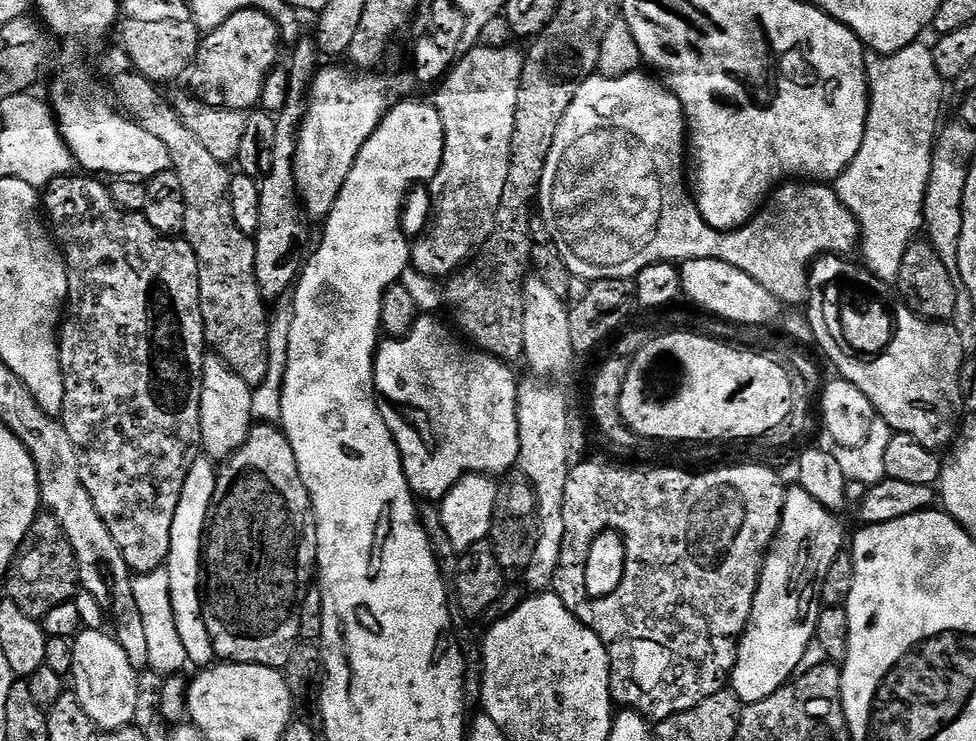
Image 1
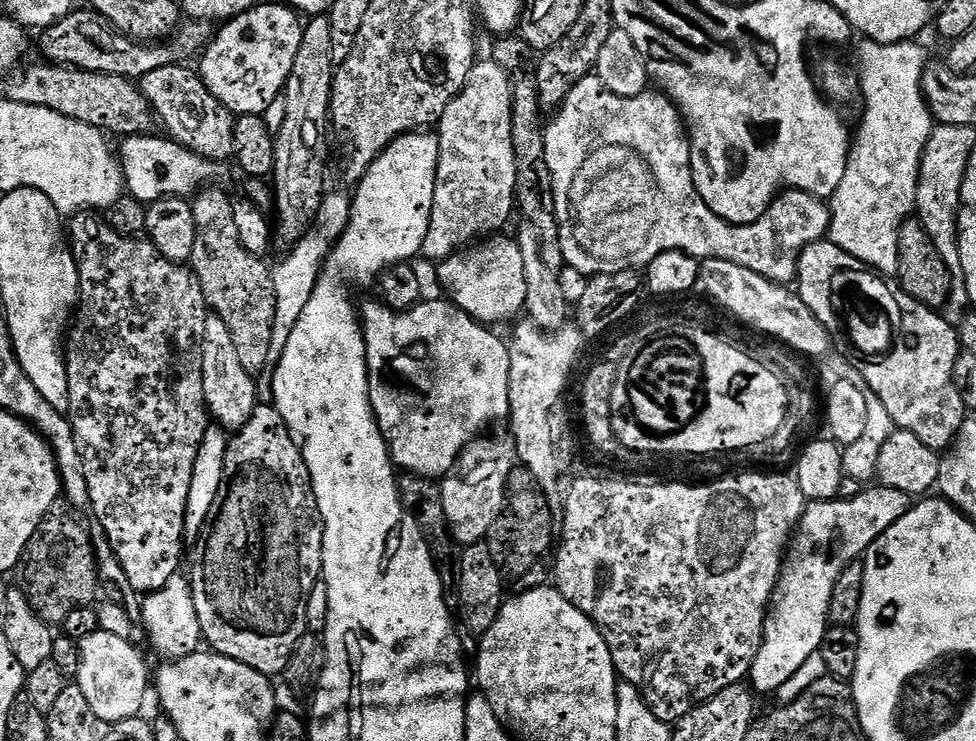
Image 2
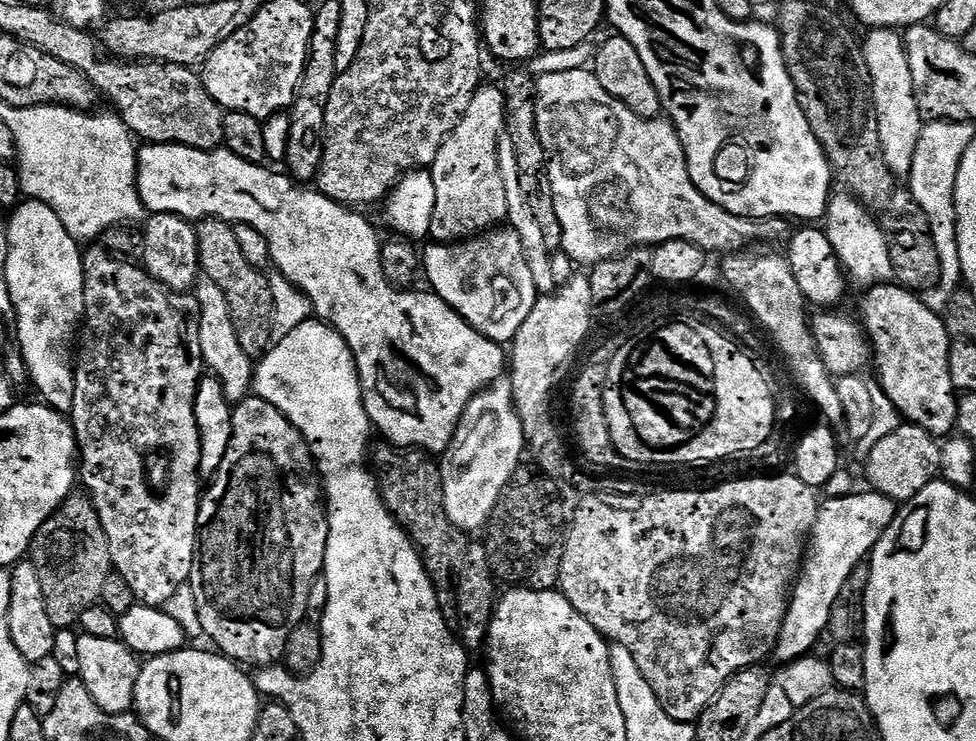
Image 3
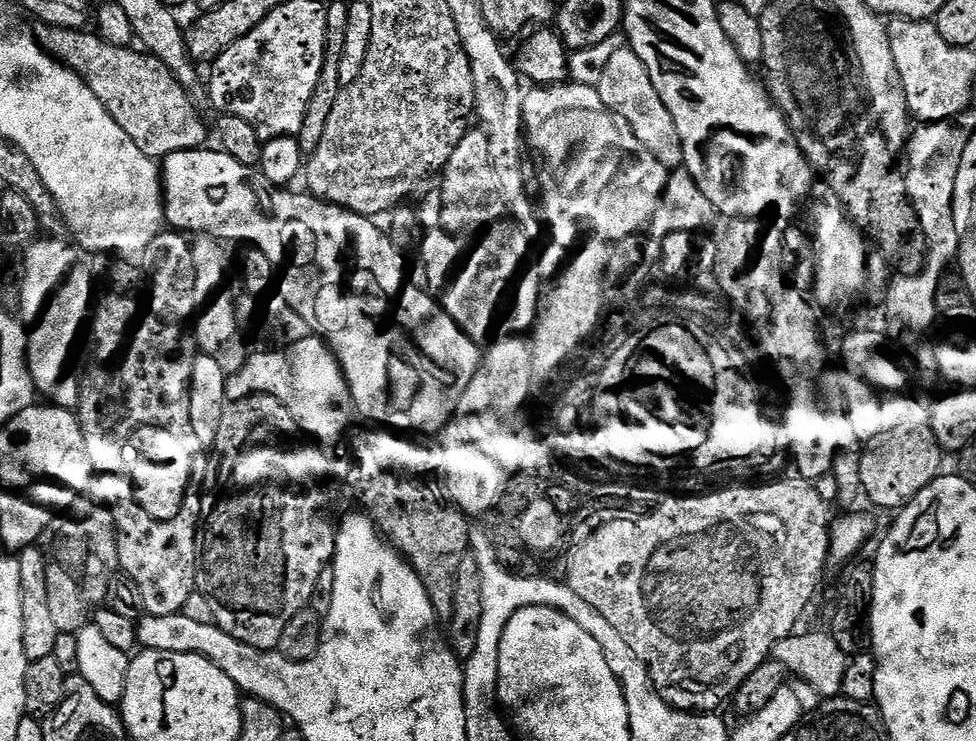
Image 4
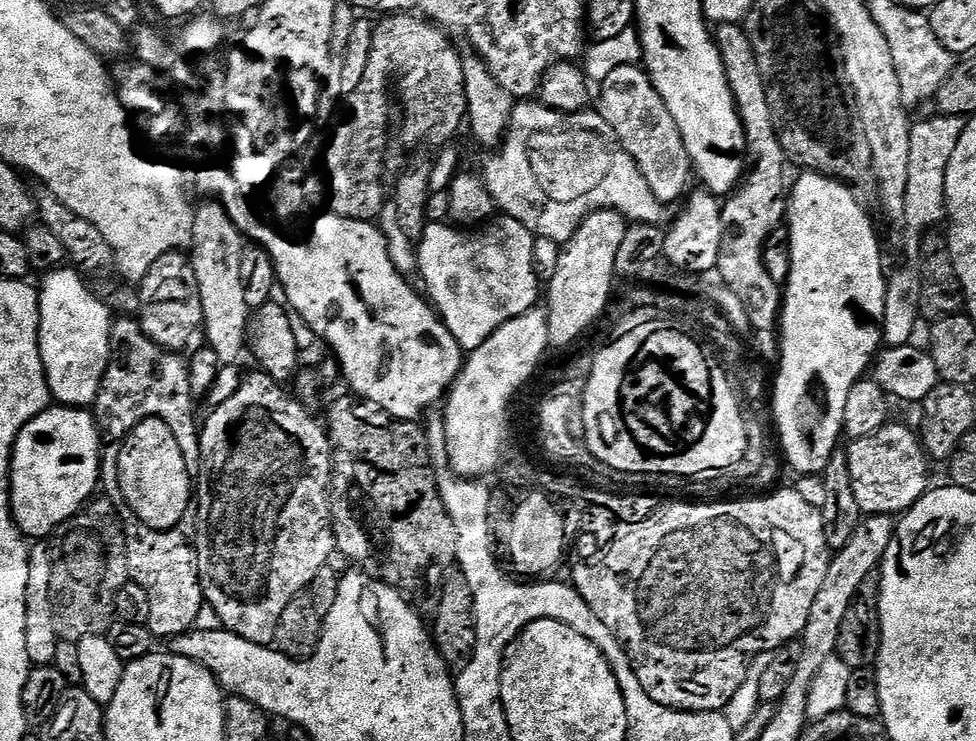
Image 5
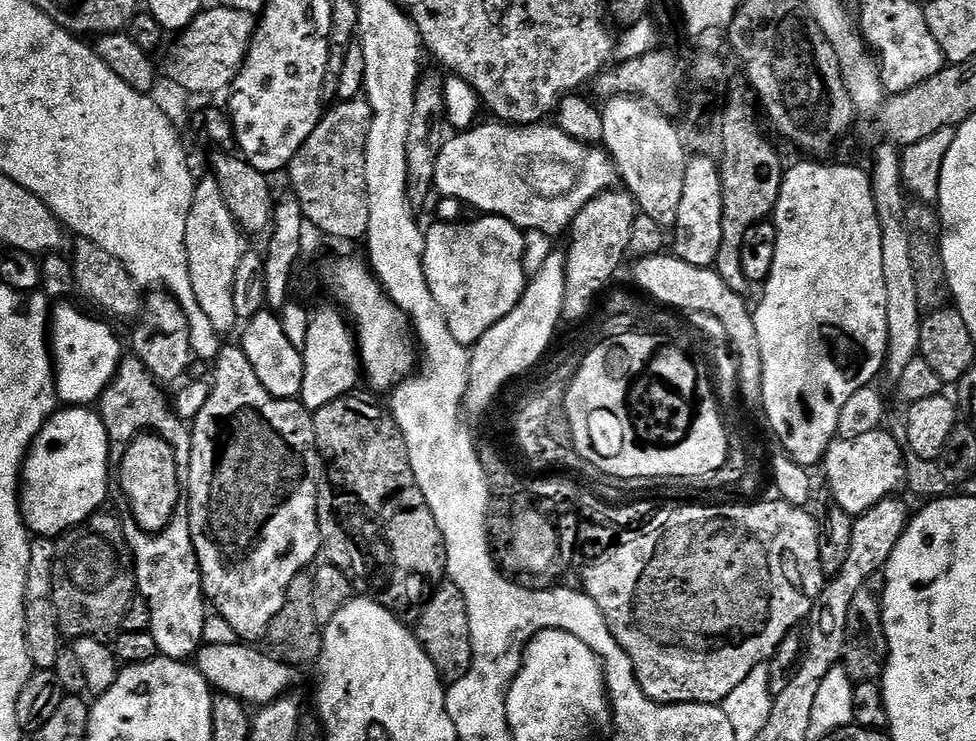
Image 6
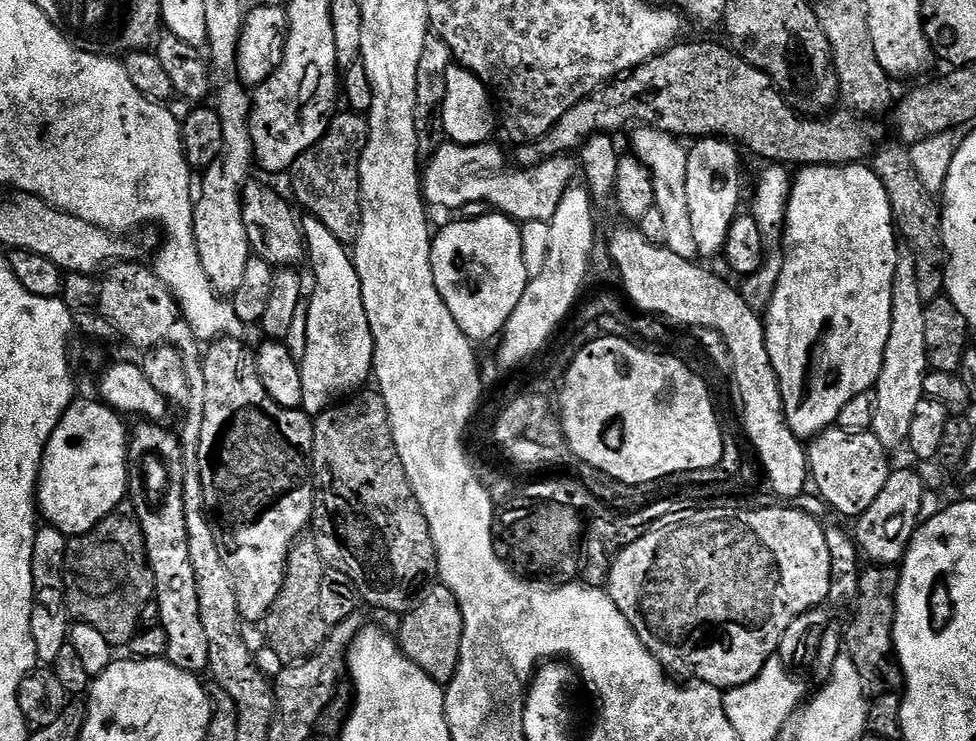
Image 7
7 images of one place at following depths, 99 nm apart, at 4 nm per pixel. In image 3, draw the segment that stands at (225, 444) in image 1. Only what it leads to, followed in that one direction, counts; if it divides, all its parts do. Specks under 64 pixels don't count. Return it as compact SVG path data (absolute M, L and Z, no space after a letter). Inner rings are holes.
M201 278L196 282L194 295L200 313L200 355L207 371L215 376L218 382L222 382L222 390L229 404L235 406L240 401L247 400L253 391L253 357L248 356L246 350L242 350L242 346L238 346L238 334L230 318L226 294L222 294L222 290L218 290L218 286L214 286L212 280Z

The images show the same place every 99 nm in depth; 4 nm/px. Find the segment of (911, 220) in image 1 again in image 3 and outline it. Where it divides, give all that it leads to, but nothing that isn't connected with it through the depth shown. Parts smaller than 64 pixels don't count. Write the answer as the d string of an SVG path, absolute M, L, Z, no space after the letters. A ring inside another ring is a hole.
M873 28L867 34L868 37L863 37L862 47L878 118L880 155L893 176L907 178L914 166L914 150L918 146L922 117L914 98L914 82L910 78L910 62L904 49L904 37L895 28ZM851 194L833 195L828 202L823 231L828 234L832 255L849 277L853 276L863 286L886 284L893 279L892 263L884 231L880 229L877 217ZM849 272L849 273L848 273Z

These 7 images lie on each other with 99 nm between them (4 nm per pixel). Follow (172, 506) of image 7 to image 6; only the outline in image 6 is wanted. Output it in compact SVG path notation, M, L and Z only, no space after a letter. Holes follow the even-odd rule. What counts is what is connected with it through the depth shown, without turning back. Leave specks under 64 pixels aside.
M135 354L125 355L120 361L120 368L116 371L116 377L112 379L107 390L98 401L98 411L108 412L108 416L112 416L112 420L116 420L116 432L124 432L120 438L121 441L128 442L133 437L147 433L149 430L155 430L159 435L167 438L172 442L178 442L184 436L184 442L178 452L178 468L182 476L188 475L190 466L192 465L192 441L186 438L186 424L182 419L174 415L173 409L170 407L169 399L160 400L160 396L156 396L156 389L159 388L158 383L155 388L148 388L148 379L153 377L147 366ZM184 498L177 503L172 522L162 533L147 533L133 518L121 521L129 552L133 556L137 591L148 600L151 610L148 631L155 640L157 651L171 660L185 661L195 657L206 638L208 602L189 522L190 506Z

